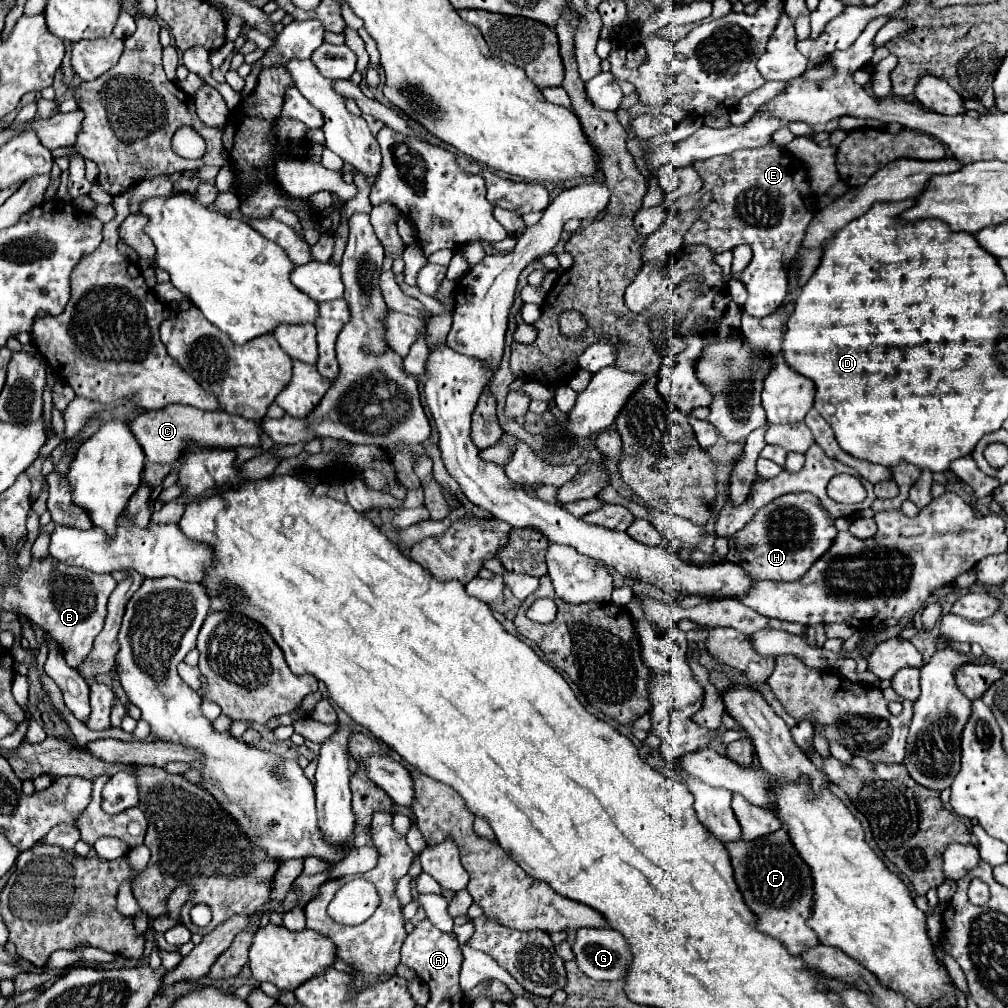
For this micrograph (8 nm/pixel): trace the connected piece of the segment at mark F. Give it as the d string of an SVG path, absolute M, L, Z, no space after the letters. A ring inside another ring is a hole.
M780 828L752 842L728 842L726 850L732 860L734 880L744 896L746 906L756 916L754 926L760 932L780 940L792 956L798 956L810 946L816 946L818 936L812 932L812 928L806 926L808 908L812 902L812 876L800 856L796 862L796 850L790 844L786 830Z

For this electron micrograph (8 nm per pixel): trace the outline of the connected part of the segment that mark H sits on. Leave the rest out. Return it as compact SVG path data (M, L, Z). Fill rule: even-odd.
M784 494L762 508L750 524L730 538L728 560L748 570L754 580L784 580L792 582L804 576L804 572L830 548L836 526L832 516L820 506L816 496Z

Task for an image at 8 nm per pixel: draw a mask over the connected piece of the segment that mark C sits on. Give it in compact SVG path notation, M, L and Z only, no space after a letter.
M170 404L168 408L160 408L160 410L146 410L130 418L126 424L132 430L134 438L138 440L138 444L142 446L146 462L158 462L158 464L174 464L188 442L206 448L258 446L260 444L258 436L262 432L258 422L246 420L242 416L232 416L222 410L204 412L184 404Z

